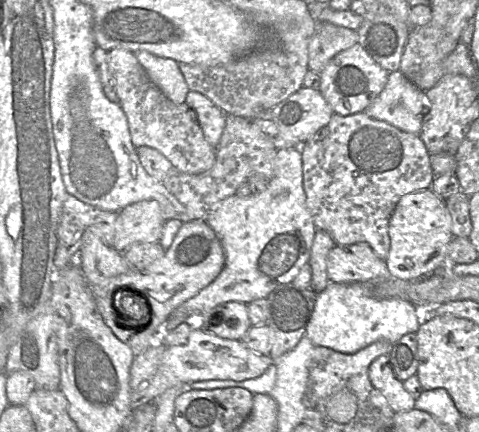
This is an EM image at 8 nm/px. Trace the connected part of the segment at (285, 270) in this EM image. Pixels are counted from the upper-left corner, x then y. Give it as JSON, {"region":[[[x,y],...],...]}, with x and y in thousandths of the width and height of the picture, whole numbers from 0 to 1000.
{"region":[[[612,340],[582,345],[572,370],[570,407],[559,419],[557,438],[514,456],[491,449],[453,468],[438,486],[430,516],[463,565],[470,613],[445,653],[409,685],[380,701],[359,729],[420,734],[447,711],[478,697],[520,704],[530,694],[557,690],[578,662],[608,655],[626,623],[645,606],[660,539],[660,525],[639,475],[626,345]]]}

